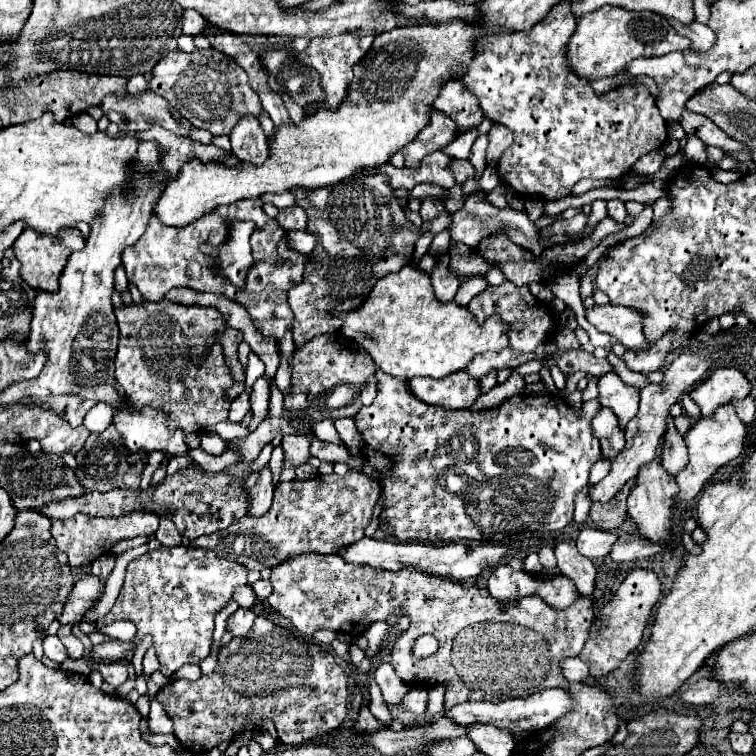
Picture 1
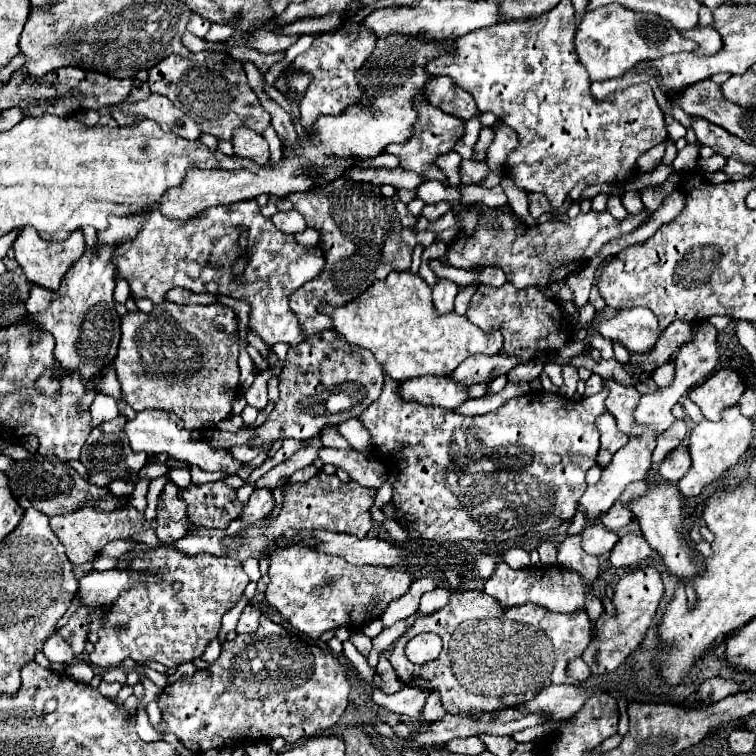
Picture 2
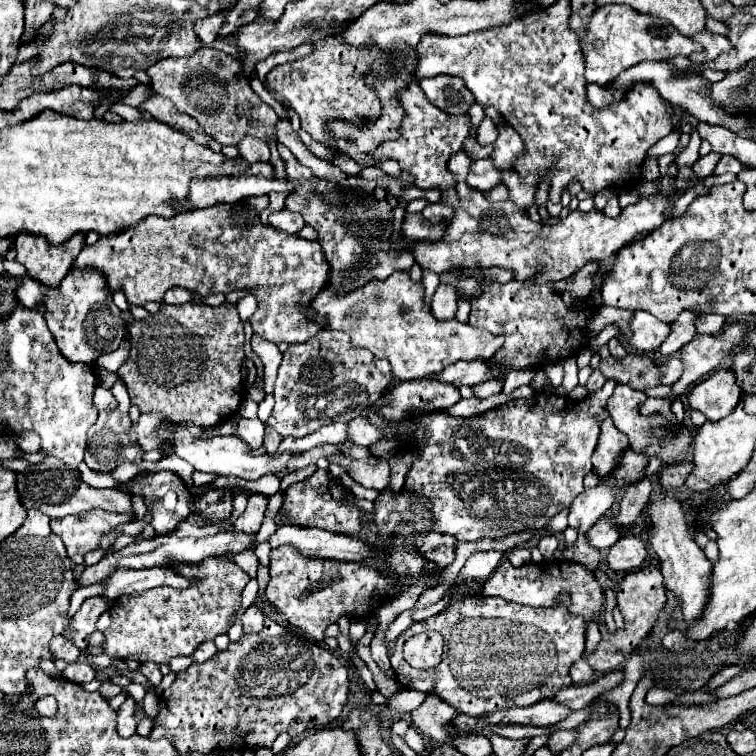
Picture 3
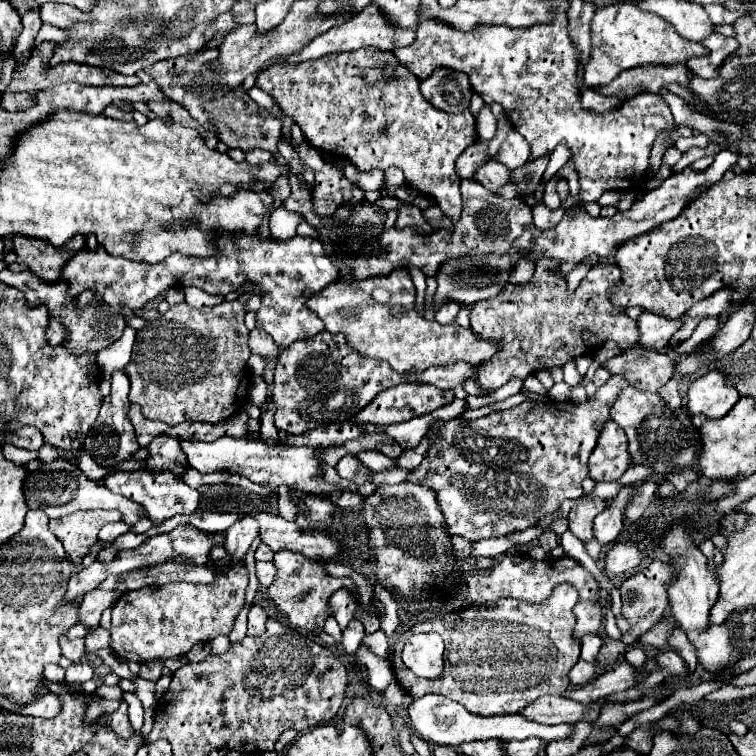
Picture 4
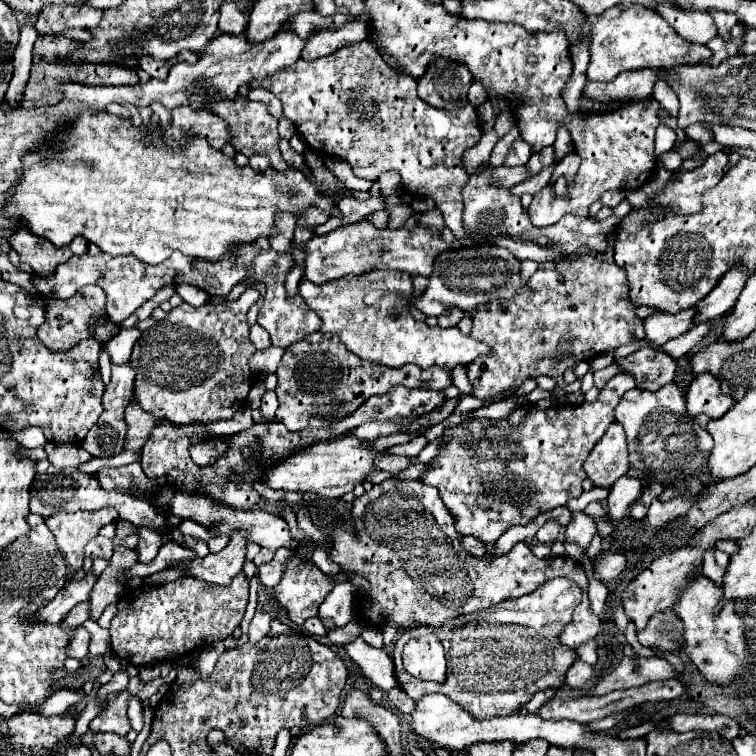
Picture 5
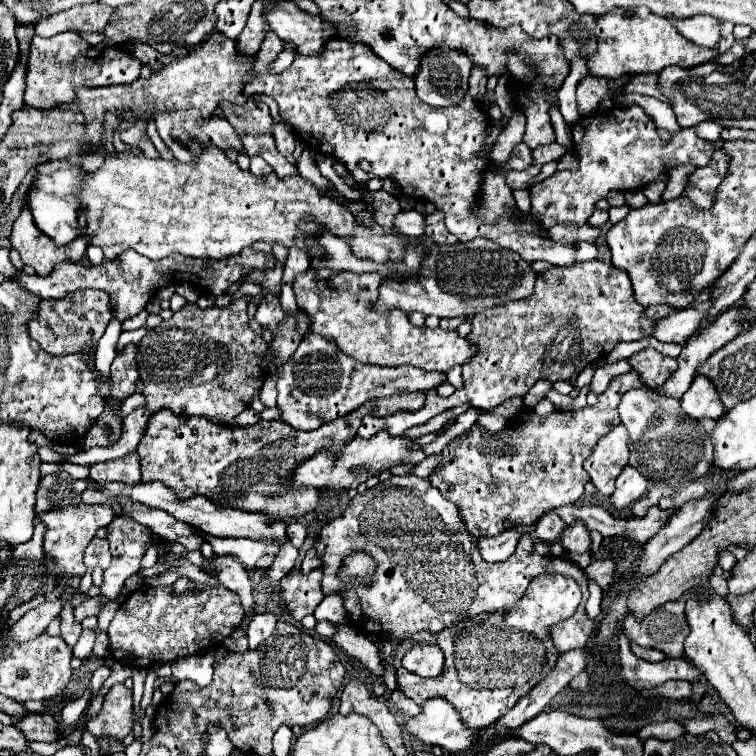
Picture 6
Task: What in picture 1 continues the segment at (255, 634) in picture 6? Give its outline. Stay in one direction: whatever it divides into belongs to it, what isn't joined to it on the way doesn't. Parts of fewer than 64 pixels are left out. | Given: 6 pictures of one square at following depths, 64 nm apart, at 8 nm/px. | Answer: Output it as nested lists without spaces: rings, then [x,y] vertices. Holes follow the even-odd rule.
[[[238,608],[230,618],[228,618],[228,632],[232,636],[246,636],[250,628],[254,626],[256,614],[250,608]]]

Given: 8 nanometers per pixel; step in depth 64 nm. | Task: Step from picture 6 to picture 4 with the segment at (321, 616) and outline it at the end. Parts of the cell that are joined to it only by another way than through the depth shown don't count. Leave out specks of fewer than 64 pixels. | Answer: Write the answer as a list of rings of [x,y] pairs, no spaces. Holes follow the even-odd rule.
[[[340,590],[336,592],[332,598],[330,598],[330,608],[334,610],[334,618],[338,622],[338,626],[344,630],[348,626],[348,622],[356,616],[358,612],[358,604],[356,600],[346,592],[346,590]]]

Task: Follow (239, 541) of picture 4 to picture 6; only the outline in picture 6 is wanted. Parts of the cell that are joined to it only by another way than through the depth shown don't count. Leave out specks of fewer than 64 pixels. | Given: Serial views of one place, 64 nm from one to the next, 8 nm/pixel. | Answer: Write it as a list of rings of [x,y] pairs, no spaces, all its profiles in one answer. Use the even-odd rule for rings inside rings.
[[[226,554],[226,556],[210,558],[208,560],[208,570],[210,570],[210,576],[216,578],[222,586],[238,592],[246,614],[252,614],[254,596],[252,596],[252,584],[250,584],[250,578],[248,578],[248,572],[246,572],[244,564],[236,556]]]

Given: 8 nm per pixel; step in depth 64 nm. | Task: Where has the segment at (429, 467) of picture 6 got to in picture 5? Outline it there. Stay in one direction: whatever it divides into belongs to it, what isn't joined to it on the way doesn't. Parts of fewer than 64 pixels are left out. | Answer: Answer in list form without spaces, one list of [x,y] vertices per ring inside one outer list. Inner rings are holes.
[[[417,463],[415,465],[408,466],[406,470],[402,470],[402,472],[398,472],[394,478],[399,479],[419,479],[420,476],[426,470],[426,464],[424,463]]]

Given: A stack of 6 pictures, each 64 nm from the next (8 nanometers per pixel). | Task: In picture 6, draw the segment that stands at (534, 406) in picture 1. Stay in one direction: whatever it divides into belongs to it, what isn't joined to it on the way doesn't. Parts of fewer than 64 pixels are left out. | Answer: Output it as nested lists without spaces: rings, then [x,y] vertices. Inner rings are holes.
[[[630,370],[622,376],[616,376],[610,380],[608,388],[598,396],[598,402],[594,406],[586,406],[578,412],[552,412],[550,416],[538,416],[534,410],[524,408],[522,414],[516,420],[510,420],[506,428],[498,432],[488,432],[474,424],[466,434],[452,440],[442,450],[442,460],[438,462],[436,470],[430,474],[430,482],[442,492],[446,500],[456,504],[460,508],[460,518],[466,524],[466,530],[474,536],[498,536],[506,528],[518,526],[518,524],[532,524],[542,516],[544,512],[574,504],[584,494],[584,484],[590,480],[586,470],[582,468],[582,462],[592,454],[596,442],[608,434],[614,426],[620,424],[618,418],[618,404],[622,394],[626,394],[632,388],[640,388],[642,380],[638,372]]]

